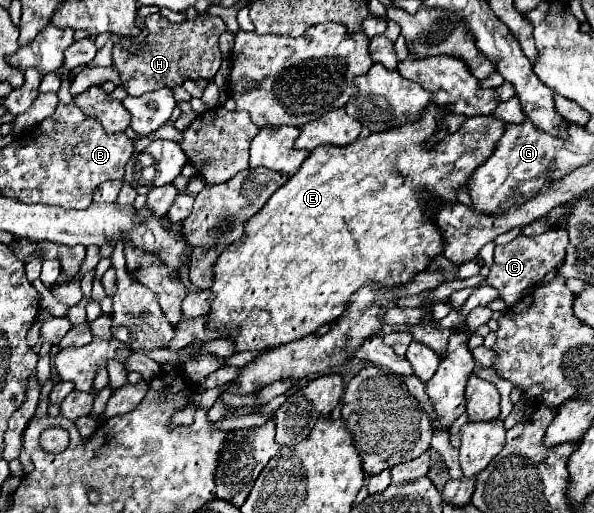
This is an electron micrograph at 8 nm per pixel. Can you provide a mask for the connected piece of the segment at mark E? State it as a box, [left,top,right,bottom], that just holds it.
[208,103,506,351]

